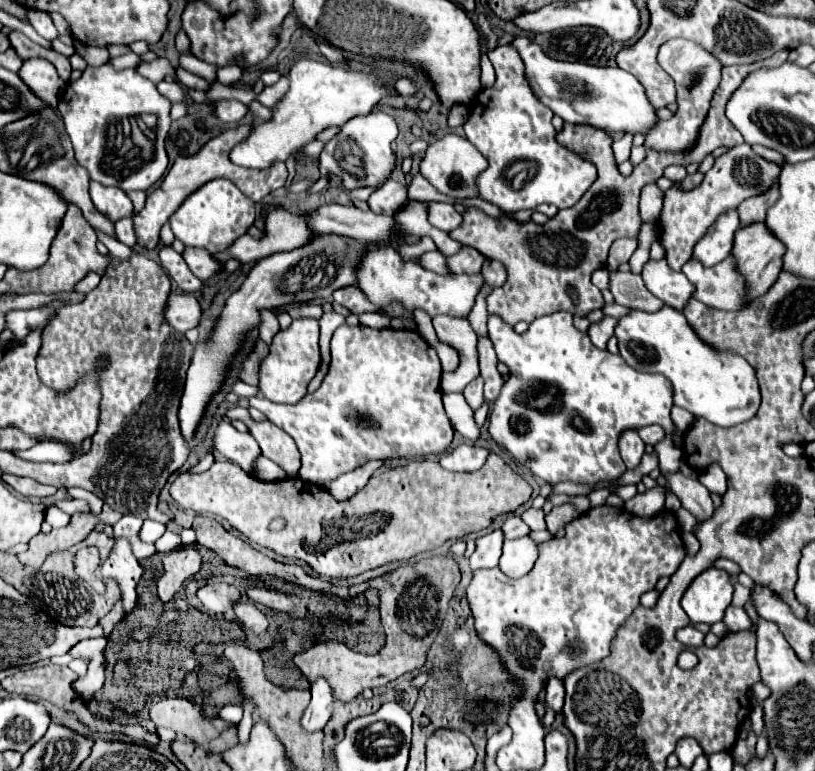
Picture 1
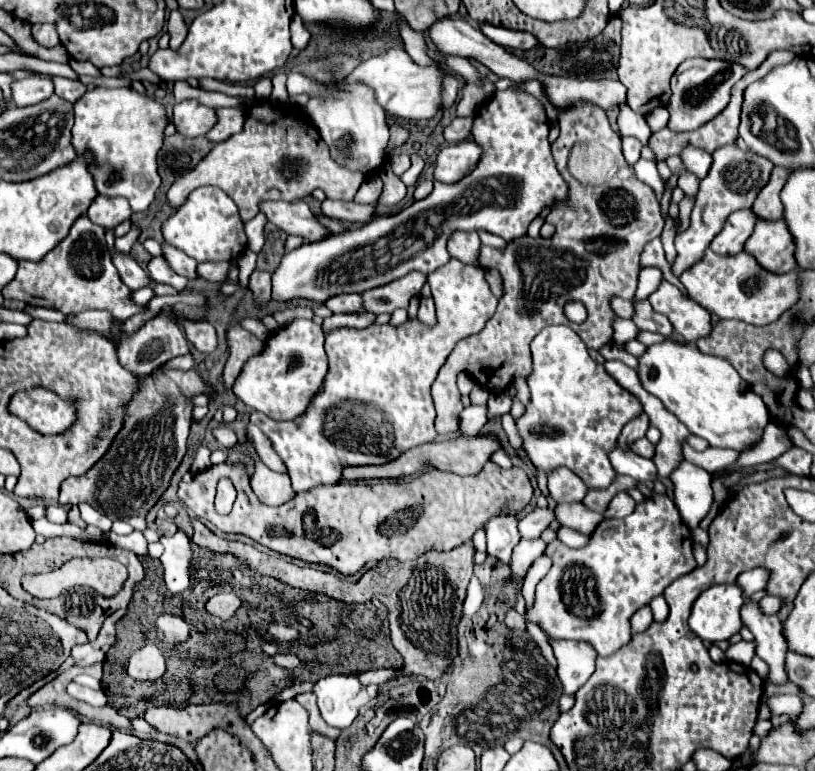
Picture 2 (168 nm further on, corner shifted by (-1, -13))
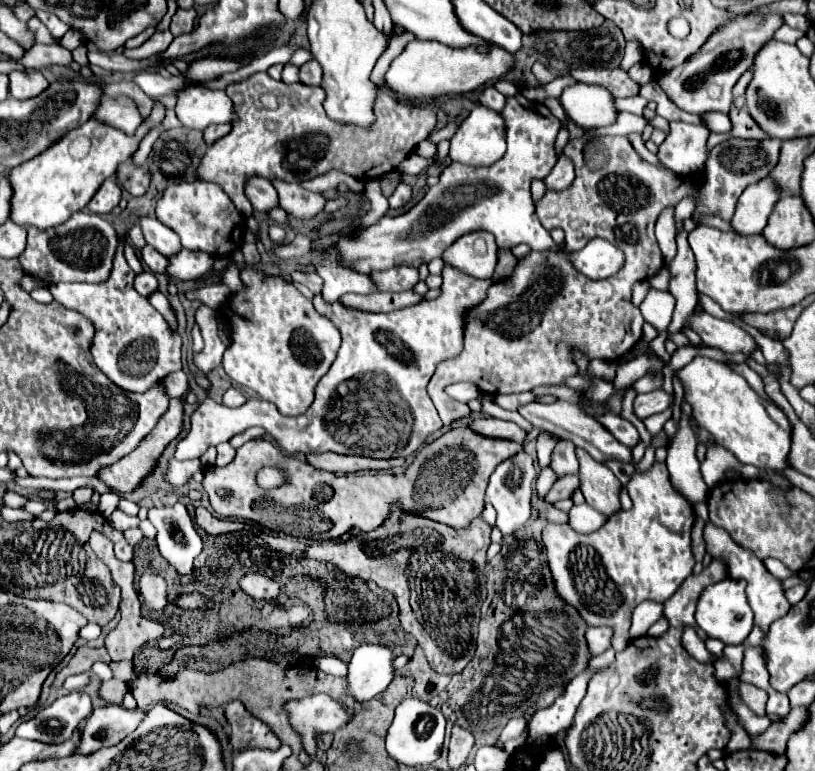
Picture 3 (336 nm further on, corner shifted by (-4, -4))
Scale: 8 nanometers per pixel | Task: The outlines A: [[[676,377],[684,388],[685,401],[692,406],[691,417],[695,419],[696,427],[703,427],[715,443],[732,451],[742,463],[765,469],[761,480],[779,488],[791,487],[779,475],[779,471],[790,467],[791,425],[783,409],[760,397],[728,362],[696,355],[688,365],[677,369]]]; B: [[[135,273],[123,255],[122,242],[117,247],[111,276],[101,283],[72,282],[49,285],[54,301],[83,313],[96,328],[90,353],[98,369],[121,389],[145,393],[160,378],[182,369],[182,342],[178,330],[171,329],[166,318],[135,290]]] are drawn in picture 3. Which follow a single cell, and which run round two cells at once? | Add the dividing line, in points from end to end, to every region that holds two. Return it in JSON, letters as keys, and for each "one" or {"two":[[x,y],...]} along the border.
{"A":"one","B":"one"}

